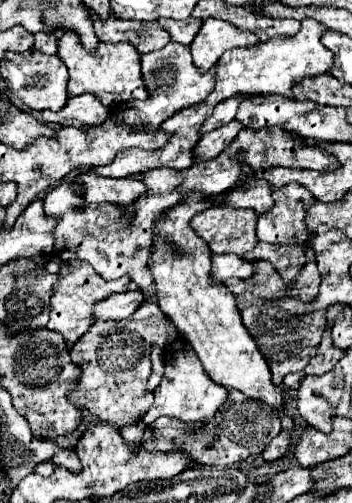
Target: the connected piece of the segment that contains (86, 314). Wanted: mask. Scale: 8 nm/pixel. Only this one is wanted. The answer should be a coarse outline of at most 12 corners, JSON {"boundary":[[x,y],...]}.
{"boundary":[[82,260],[64,262],[46,328],[72,344],[92,326],[92,304],[126,292]]}

